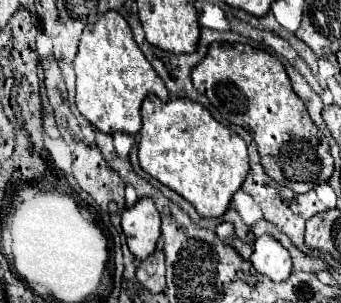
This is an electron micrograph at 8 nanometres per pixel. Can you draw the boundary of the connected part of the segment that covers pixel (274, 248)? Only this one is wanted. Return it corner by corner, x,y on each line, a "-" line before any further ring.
262,235
254,241
254,253
250,261
254,263
256,271
260,271
276,283
288,279
288,275
292,273
290,253
280,245
278,239
270,235

